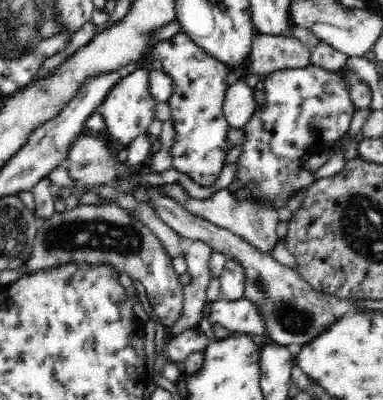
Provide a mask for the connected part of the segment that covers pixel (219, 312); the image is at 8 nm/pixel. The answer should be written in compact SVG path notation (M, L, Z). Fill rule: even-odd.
M245 298L233 302L225 299L204 302L201 318L206 319L213 329L220 326L231 333L250 336L265 333L257 305Z

